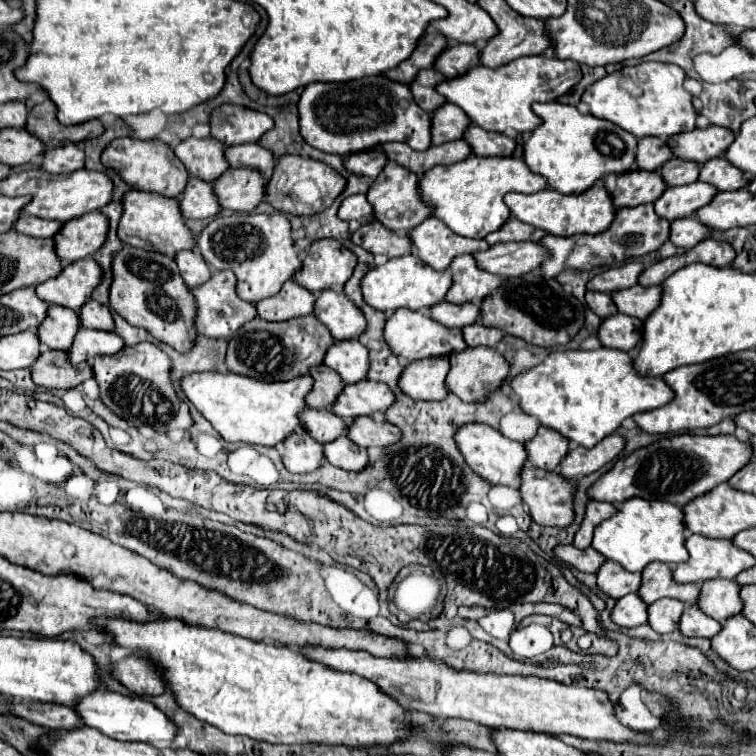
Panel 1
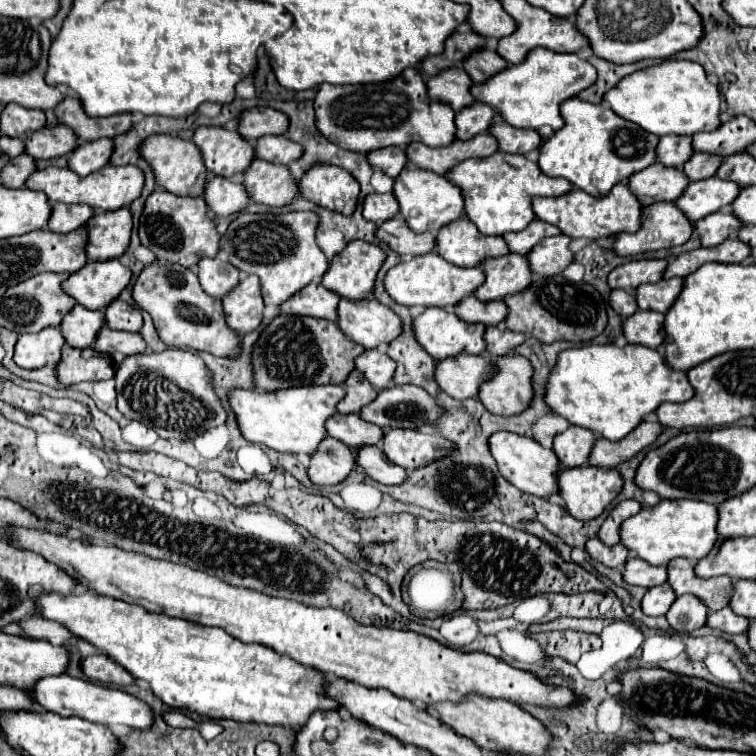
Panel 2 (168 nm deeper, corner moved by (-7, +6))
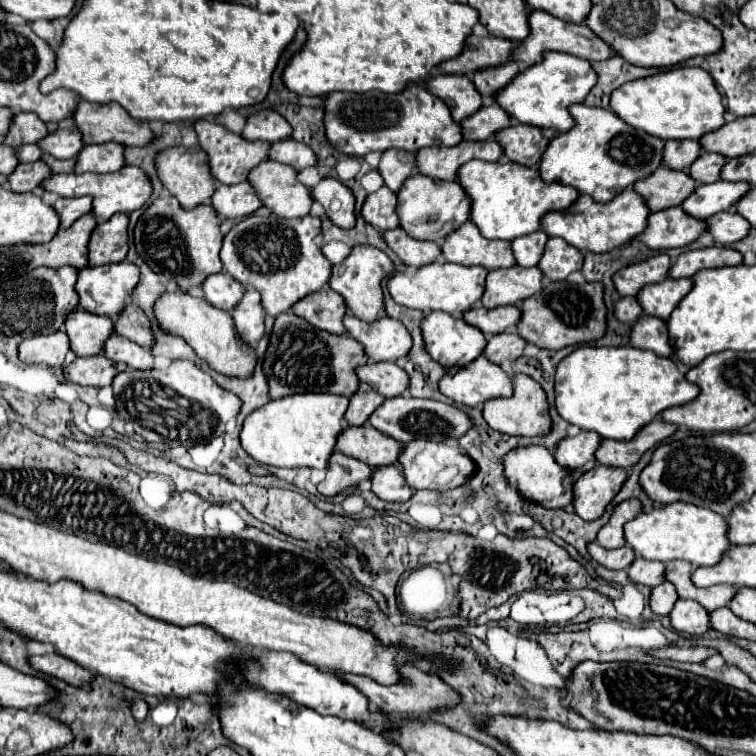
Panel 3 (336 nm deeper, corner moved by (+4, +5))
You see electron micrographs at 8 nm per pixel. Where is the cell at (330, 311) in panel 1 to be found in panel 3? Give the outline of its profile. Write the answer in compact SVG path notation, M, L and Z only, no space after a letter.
M347 313L343 323L345 323L345 329L347 329L347 335L357 339L365 347L365 353L369 355L371 363L375 363L375 361L395 361L395 359L407 355L409 349L411 349L409 331L403 327L401 321L397 321L397 319L393 319L393 317L385 315L385 313L381 315L381 319L375 319L373 323L365 323L363 319L357 319L355 315Z

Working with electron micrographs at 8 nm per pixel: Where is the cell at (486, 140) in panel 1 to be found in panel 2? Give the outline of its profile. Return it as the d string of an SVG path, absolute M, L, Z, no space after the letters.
M496 122L490 128L490 134L498 140L500 150L508 154L528 154L538 150L542 144L542 138L536 130L516 130L506 122Z

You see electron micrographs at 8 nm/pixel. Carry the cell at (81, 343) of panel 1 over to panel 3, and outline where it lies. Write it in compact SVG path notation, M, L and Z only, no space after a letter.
M111 335L105 341L105 351L103 355L107 359L111 359L113 363L125 363L131 369L149 369L153 367L153 355L149 349L119 337L119 335Z

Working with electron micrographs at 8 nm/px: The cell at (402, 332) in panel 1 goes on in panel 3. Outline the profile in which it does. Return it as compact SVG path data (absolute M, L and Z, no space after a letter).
M431 311L423 317L421 335L427 353L443 367L467 365L477 359L487 345L477 327L443 311Z

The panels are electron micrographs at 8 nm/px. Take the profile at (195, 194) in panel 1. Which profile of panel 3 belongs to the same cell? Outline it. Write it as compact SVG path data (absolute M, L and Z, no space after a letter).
M245 181L237 185L219 185L211 197L211 205L225 219L243 219L255 213L261 207L261 201Z

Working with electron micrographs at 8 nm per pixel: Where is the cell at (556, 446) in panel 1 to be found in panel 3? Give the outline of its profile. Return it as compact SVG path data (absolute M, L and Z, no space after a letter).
M581 431L575 437L565 437L561 439L561 443L557 445L553 457L557 459L557 463L569 471L589 471L593 469L595 463L595 449L599 447L599 435L595 431Z

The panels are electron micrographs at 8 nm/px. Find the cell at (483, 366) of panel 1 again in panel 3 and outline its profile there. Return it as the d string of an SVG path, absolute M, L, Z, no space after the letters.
M513 375L513 395L509 399L489 399L483 403L483 417L489 423L491 429L501 431L501 433L509 433L509 435L543 435L549 431L549 405L547 405L547 395L541 389L541 385L537 381L533 381L529 375Z

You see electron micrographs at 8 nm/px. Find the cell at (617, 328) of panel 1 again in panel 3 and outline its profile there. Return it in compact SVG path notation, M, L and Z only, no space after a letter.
M643 315L641 319L637 319L637 323L631 325L631 345L637 349L651 349L661 357L673 355L665 321L659 317Z

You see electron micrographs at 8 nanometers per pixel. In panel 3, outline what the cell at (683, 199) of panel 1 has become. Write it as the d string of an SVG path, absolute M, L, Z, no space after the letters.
M715 181L715 183L705 183L705 185L697 185L697 191L693 191L693 195L689 195L689 199L685 199L685 203L681 203L683 211L687 211L687 215L705 221L707 217L729 209L737 199L741 199L747 191L749 191L749 183L729 183L729 181Z

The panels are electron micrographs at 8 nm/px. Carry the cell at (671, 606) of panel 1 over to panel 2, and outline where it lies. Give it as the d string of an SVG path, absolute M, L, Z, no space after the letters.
M686 594L686 596L676 598L676 602L672 604L666 616L668 616L668 624L672 626L672 630L680 634L690 634L706 624L708 608L696 596Z

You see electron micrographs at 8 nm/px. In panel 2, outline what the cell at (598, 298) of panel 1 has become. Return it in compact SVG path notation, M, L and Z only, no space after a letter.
M612 290L610 306L622 318L628 318L628 316L632 316L638 310L636 296L634 296L634 292L628 292L628 290Z

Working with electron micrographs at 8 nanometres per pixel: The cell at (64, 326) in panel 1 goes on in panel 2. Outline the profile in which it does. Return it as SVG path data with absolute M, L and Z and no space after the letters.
M76 304L70 314L64 316L64 322L60 324L60 330L66 338L66 342L74 348L90 348L96 342L98 332L106 326L104 312L92 312L80 304Z

